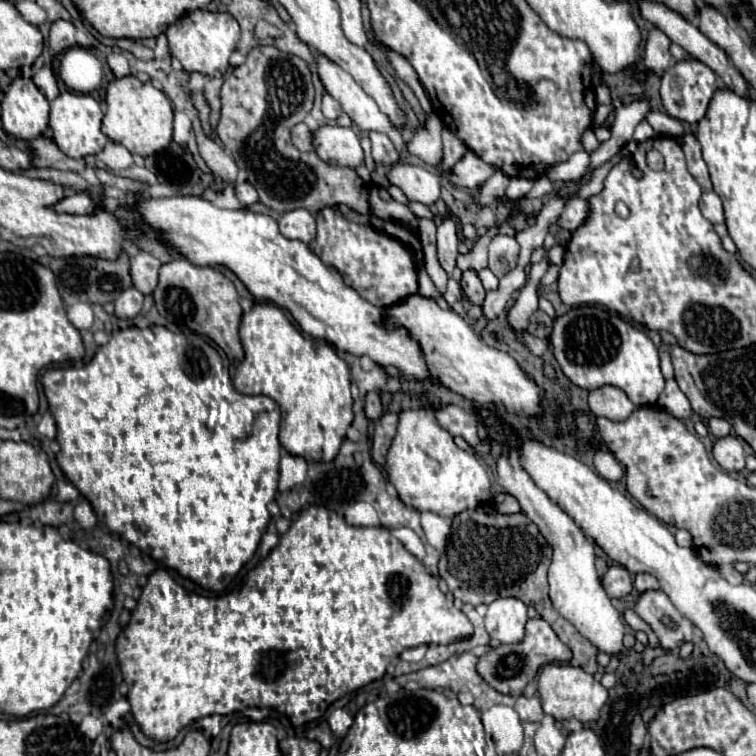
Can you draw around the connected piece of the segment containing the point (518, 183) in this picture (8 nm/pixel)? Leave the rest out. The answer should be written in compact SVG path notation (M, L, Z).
M513 178L513 180L509 182L505 194L511 196L511 198L521 198L523 194L527 194L527 192L531 190L531 186L533 186L533 180L527 180L527 178Z

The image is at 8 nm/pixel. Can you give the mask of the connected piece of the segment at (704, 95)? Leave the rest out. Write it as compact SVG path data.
M699 60L679 62L673 68L669 68L661 78L661 104L669 116L681 122L697 124L701 116L705 116L709 100L713 98L713 92L717 92L717 88L719 88L717 76L711 68L707 68Z

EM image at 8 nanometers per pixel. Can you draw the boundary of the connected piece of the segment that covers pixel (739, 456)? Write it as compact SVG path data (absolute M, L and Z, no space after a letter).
M737 436L717 438L713 444L713 458L725 472L741 472L745 468L745 450Z

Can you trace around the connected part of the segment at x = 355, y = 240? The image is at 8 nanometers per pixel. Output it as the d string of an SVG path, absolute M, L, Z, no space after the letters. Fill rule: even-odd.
M333 206L317 212L317 238L315 246L311 244L311 250L315 256L325 260L325 264L337 268L349 288L353 288L361 298L369 300L375 306L387 308L411 294L417 294L419 282L413 250L405 248L401 240L385 232L377 232L373 226L345 218Z

